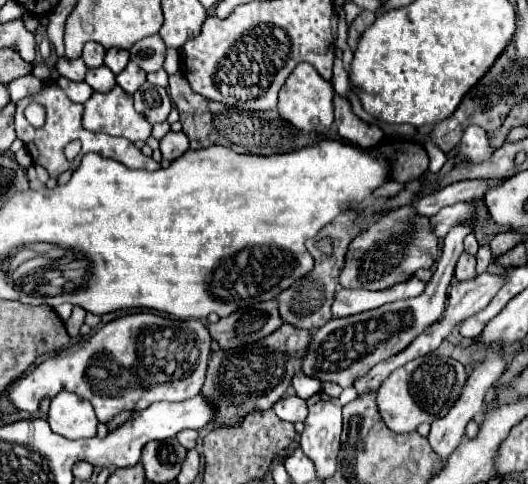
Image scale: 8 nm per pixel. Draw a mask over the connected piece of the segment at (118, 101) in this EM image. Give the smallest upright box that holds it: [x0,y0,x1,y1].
[82,85,152,141]

